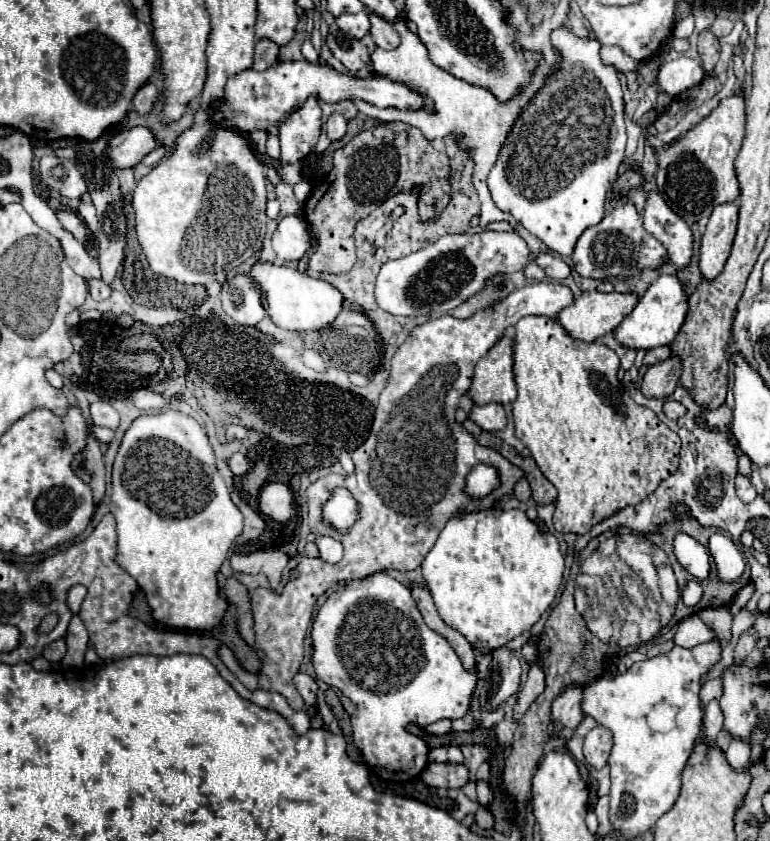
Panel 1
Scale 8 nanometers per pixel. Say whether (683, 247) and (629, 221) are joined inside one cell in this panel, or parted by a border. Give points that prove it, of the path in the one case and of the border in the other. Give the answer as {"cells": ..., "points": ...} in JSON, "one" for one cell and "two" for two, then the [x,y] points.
{"cells":"two","points":[[641,214],[645,229],[665,247],[668,258]]}

